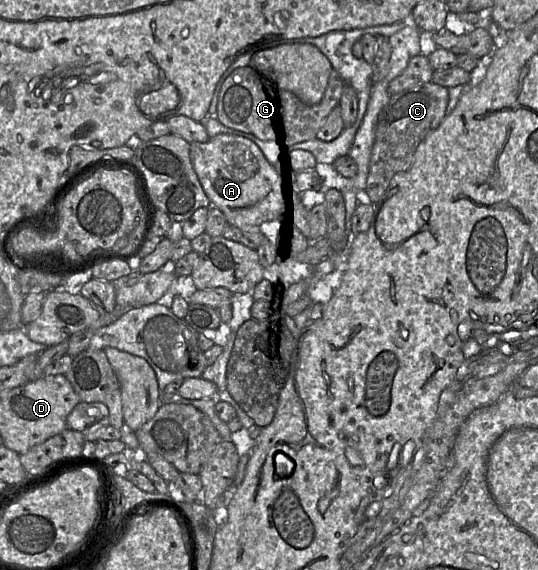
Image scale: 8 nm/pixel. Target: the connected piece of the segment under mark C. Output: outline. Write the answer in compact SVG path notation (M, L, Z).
M425 82L391 95L378 115L375 141L372 148L365 191L371 203L385 194L395 174L407 170L416 149L423 139L433 132L446 116L449 91L445 86Z

